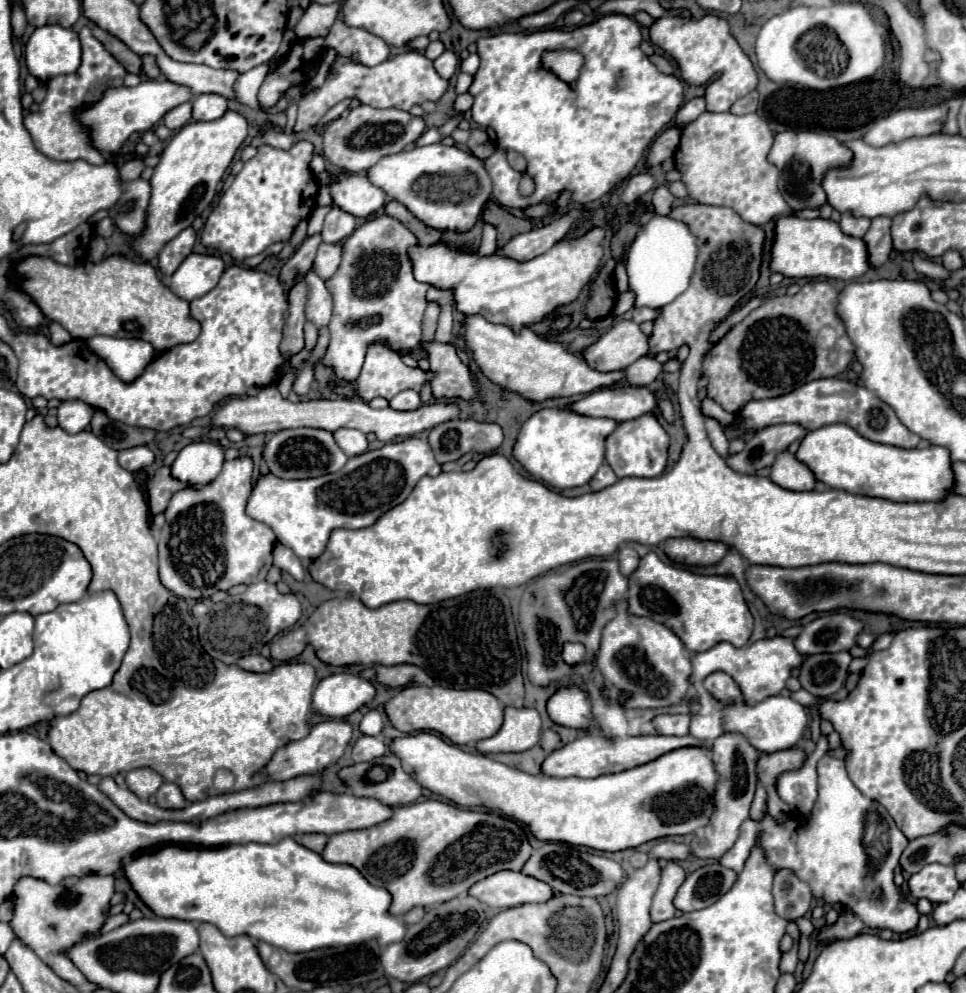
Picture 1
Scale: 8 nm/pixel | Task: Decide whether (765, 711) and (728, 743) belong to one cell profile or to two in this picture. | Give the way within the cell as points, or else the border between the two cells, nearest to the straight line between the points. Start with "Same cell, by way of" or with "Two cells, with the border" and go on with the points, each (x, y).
Two cells, with the border (709, 743), (715, 741), (723, 733), (740, 733), (761, 753)

